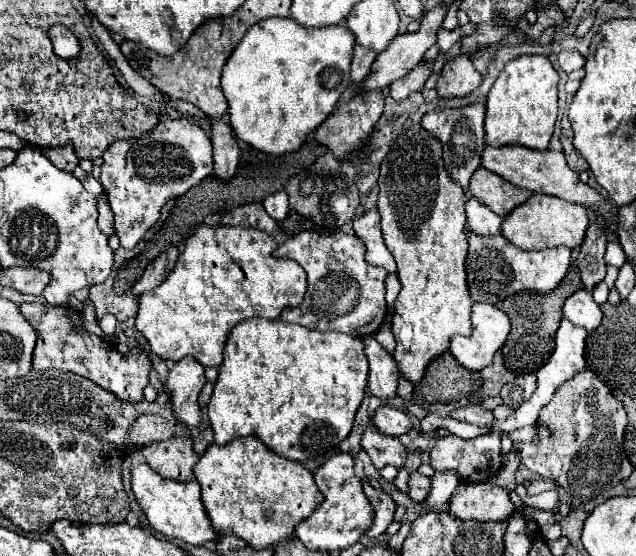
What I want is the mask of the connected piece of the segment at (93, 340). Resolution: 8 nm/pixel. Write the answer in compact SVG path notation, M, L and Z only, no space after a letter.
M23 303L21 313L37 331L37 345L33 351L35 371L45 371L45 369L71 371L91 379L93 383L115 393L123 401L143 399L143 387L149 383L151 361L141 349L131 349L129 355L125 357L115 347L107 345L101 337L83 333L85 329L83 327L79 329L81 317L71 307L51 307L47 303Z

